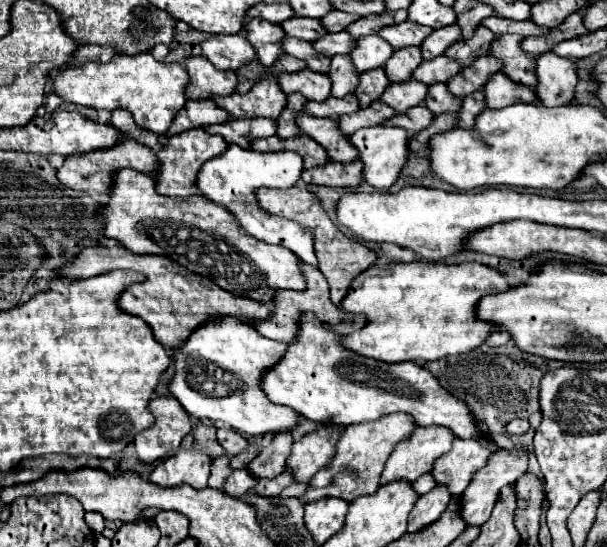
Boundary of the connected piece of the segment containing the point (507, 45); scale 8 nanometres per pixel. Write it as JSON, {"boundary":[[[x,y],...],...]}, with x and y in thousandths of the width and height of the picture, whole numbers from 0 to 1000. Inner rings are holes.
{"boundary":[[[824,64],[807,79],[807,101],[827,108],[827,133],[834,133],[847,152],[880,159],[880,108],[857,90],[857,64]]]}

